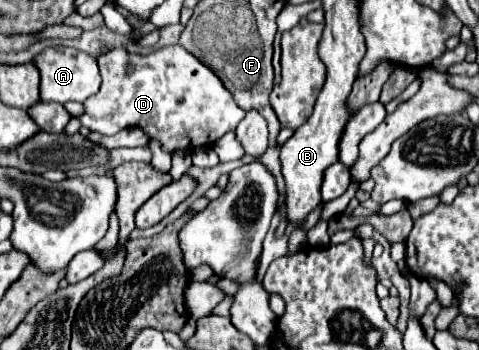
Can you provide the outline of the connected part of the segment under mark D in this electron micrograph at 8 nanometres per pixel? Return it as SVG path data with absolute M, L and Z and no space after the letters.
M166 46L162 50L150 52L146 56L140 54L130 54L126 48L114 48L98 58L100 64L100 74L102 74L102 86L98 94L90 96L86 100L86 112L80 118L82 126L104 134L112 136L120 132L122 128L142 128L150 140L160 140L162 146L172 154L174 150L194 150L198 146L212 146L220 136L224 136L230 130L236 130L238 122L246 114L232 98L230 90L218 80L210 68L206 68L202 62L198 62L196 56L186 52L182 46Z

